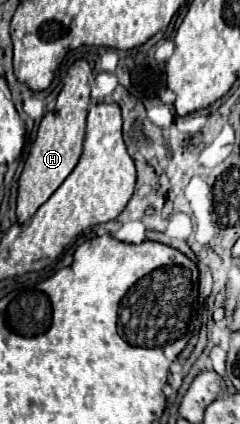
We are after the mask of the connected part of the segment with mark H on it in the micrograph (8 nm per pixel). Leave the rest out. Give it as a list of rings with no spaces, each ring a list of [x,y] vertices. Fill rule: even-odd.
[[[85,59],[75,61],[67,75],[65,85],[57,97],[55,109],[47,111],[43,121],[39,123],[35,143],[31,145],[29,157],[25,161],[25,167],[19,175],[19,195],[17,195],[17,221],[23,225],[27,223],[35,211],[59,189],[59,185],[67,179],[67,175],[75,169],[85,136],[87,109],[90,104],[91,85],[90,79],[94,79],[92,68]]]

